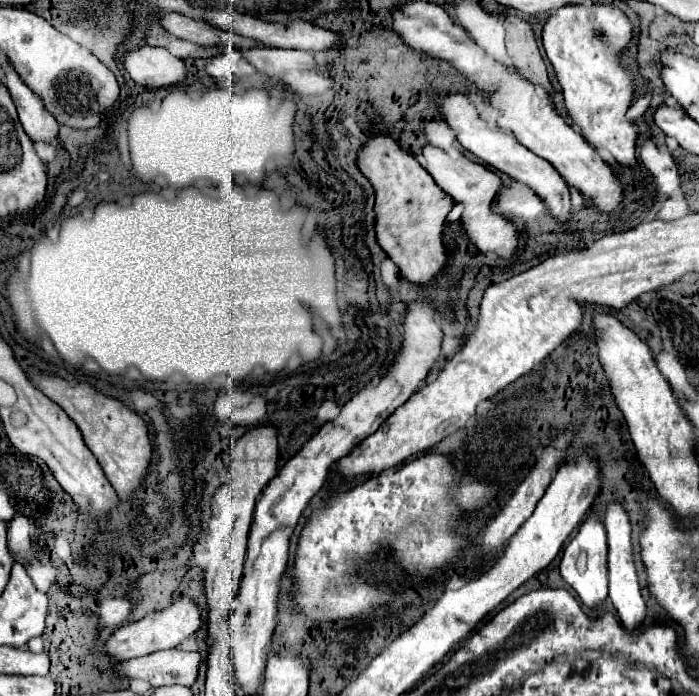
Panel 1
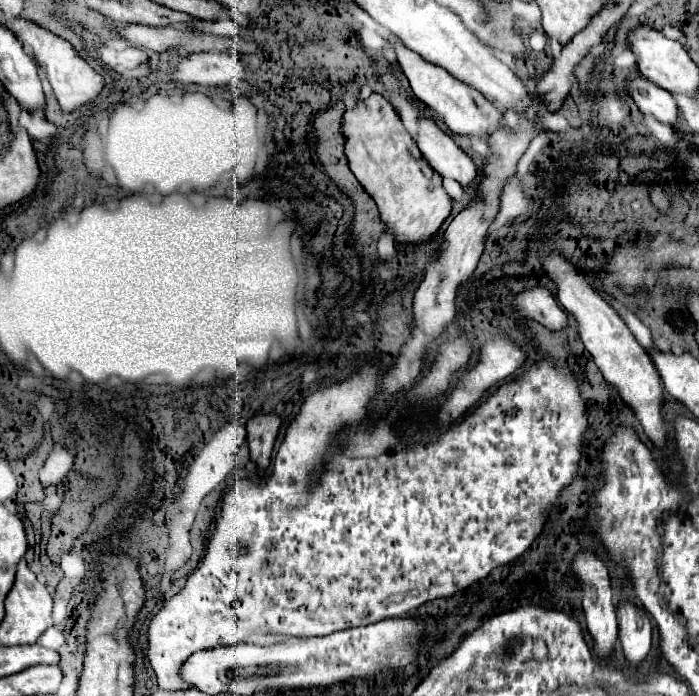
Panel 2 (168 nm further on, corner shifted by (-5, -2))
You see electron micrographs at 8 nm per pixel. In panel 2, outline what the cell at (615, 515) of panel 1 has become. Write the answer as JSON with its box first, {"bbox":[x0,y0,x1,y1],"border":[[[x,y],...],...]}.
{"bbox":[618,601,652,667],"border":[[[622,601],[618,605],[618,623],[620,623],[618,637],[622,643],[624,657],[630,667],[638,667],[650,651],[652,643],[650,619],[642,609],[632,607],[628,601]]]}

